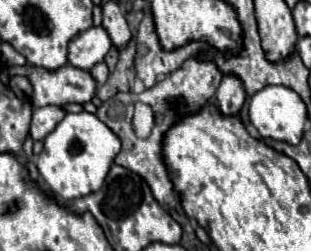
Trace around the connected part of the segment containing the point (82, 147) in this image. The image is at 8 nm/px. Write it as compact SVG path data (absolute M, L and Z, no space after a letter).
M66 113L58 127L44 139L44 149L38 155L36 167L44 183L62 199L80 199L102 187L116 153L120 139L92 113Z

